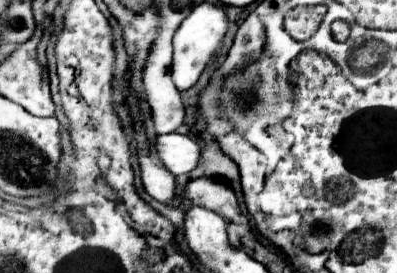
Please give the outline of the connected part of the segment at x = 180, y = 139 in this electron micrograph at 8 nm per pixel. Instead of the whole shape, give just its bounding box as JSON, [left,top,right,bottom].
[155,132,201,176]

